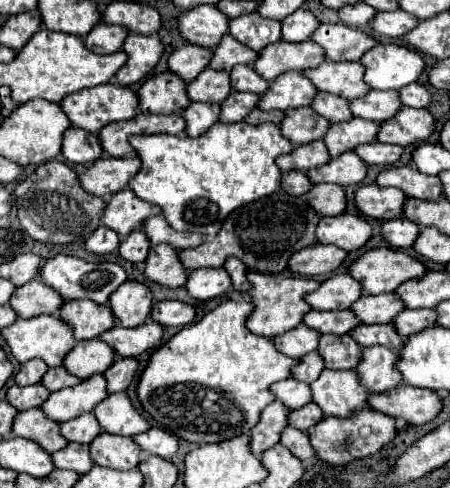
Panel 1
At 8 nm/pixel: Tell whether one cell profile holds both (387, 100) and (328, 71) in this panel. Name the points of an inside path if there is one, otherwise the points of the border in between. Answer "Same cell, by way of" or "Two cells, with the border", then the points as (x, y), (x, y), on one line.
Two cells, with the border (349, 102), (351, 100), (360, 98), (361, 96), (367, 95), (371, 91), (371, 89)

